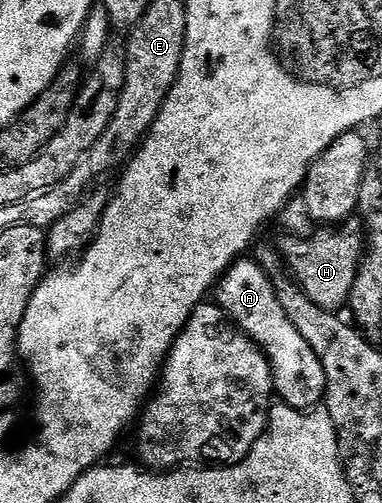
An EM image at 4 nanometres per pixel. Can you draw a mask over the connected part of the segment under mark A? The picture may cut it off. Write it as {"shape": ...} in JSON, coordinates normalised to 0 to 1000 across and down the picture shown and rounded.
{"shape":[[[668,513],[620,515],[576,553],[560,594],[699,710],[702,724],[712,728],[712,767],[730,799],[783,817],[825,811],[848,791],[853,734],[843,734],[843,718],[832,718],[832,702],[812,694],[801,670],[791,670],[791,662],[770,654],[759,630],[749,630],[749,614],[738,614],[738,598],[728,598],[728,583],[707,551],[670,525]]]}

